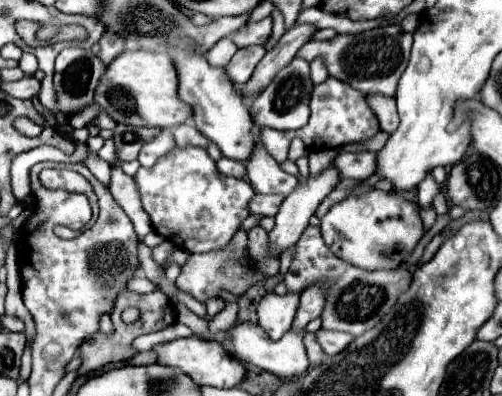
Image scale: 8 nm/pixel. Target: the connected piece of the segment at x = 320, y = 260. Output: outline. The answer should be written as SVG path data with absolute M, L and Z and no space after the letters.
M306 226L304 234L296 242L292 264L284 276L284 282L288 286L288 292L302 292L304 288L312 286L320 278L332 280L326 298L326 308L322 312L322 328L348 332L352 336L360 336L362 332L374 328L386 316L386 312L396 304L398 296L404 294L412 284L412 274L408 270L366 272L362 268L354 268L352 264L346 264L344 260L334 256L330 248L326 248L318 226Z

